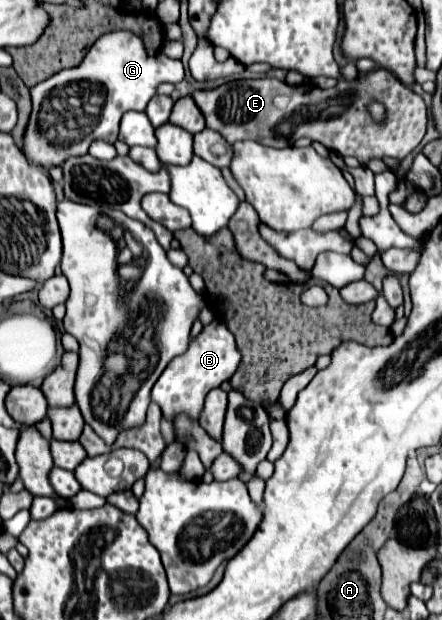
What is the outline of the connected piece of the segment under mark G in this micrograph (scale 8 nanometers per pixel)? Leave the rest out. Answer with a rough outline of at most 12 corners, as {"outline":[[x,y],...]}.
{"outline":[[129,31],[31,87],[31,165],[117,141],[183,63]]}

